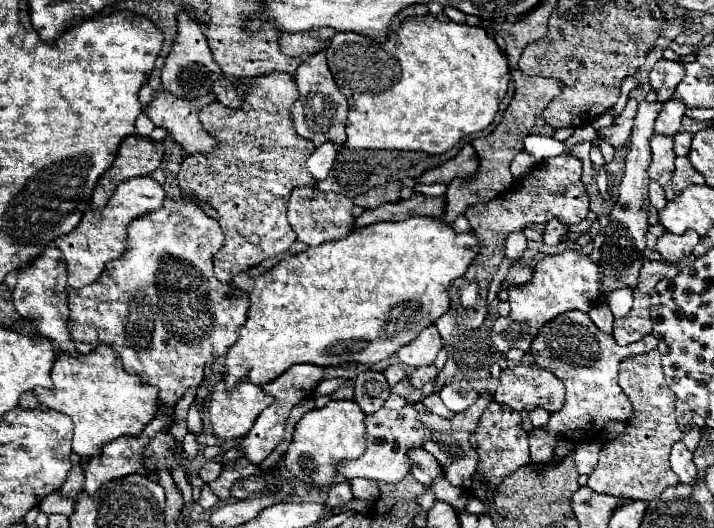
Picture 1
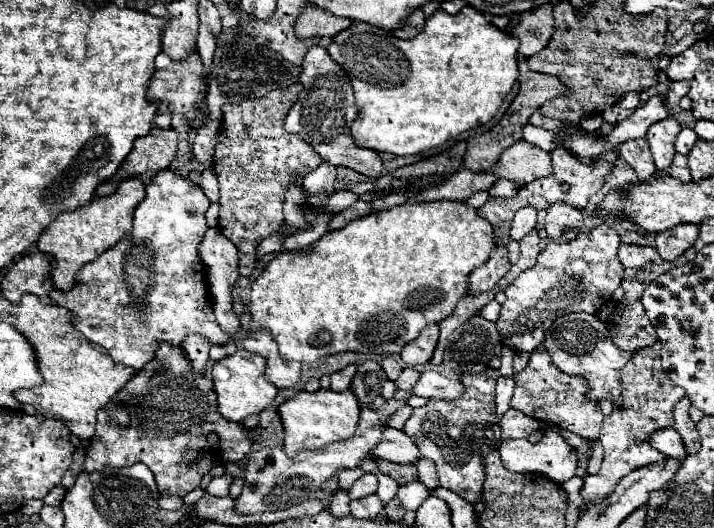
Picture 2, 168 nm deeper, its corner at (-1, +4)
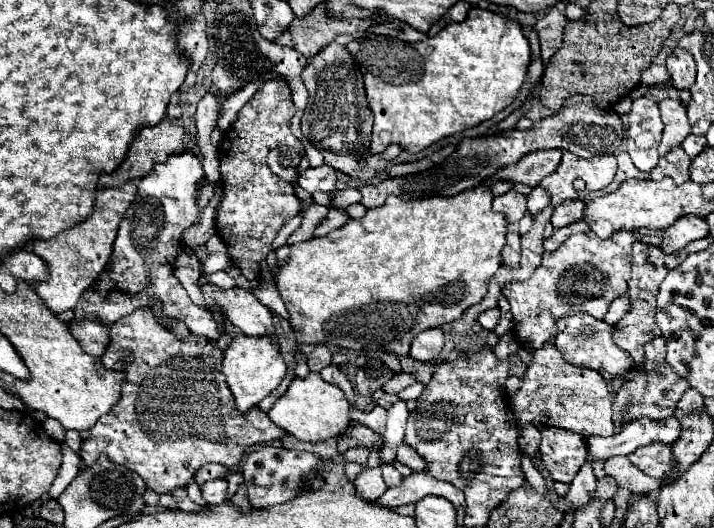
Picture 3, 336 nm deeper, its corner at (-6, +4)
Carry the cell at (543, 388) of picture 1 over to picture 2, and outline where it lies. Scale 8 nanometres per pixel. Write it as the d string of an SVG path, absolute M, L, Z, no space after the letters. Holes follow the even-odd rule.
M533 351L527 367L515 375L515 391L511 397L511 407L539 421L553 423L567 431L573 431L585 439L597 439L603 423L603 413L599 405L595 405L585 397L587 387L589 385L583 377L571 377L567 373L561 373L545 351Z

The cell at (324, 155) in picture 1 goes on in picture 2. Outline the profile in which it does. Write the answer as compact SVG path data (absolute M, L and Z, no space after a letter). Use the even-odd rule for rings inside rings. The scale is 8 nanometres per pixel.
M321 163L317 169L309 171L303 177L303 187L311 193L333 193L335 183L335 167L331 163Z

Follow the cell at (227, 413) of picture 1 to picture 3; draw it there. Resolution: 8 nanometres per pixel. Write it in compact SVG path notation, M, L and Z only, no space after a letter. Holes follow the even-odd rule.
M240 333L230 341L224 353L222 371L236 399L236 409L244 413L246 409L258 405L266 395L270 395L280 385L280 381L286 375L286 363L280 355L278 343L274 343L272 337L246 337L244 333Z

